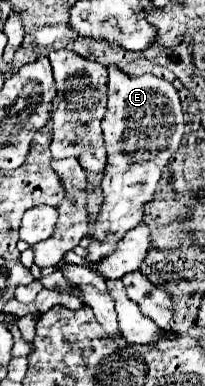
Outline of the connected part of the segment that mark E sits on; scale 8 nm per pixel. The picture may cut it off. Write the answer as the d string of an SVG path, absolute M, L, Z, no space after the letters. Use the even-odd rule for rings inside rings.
M109 67L107 113L103 117L107 167L101 183L105 201L91 231L93 237L87 249L89 261L101 261L107 257L127 231L141 223L143 209L153 199L163 169L181 145L183 125L181 101L169 81L155 77L153 73L131 77L121 69Z

